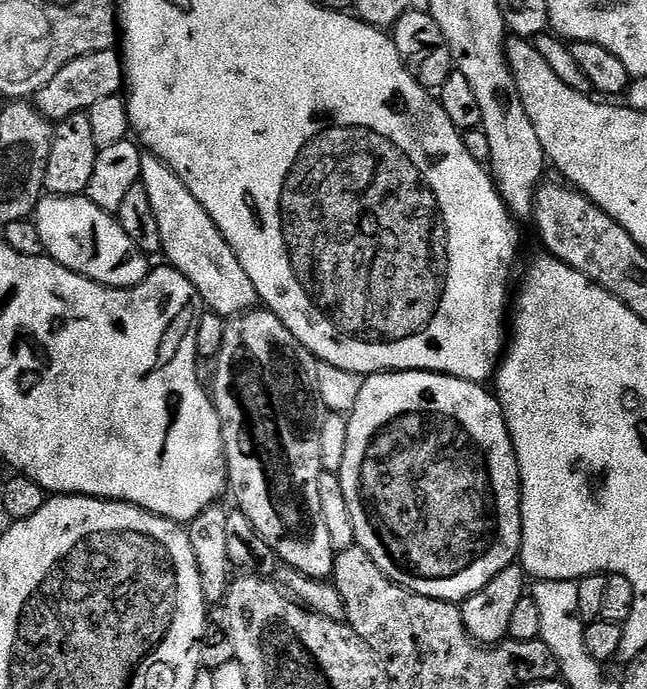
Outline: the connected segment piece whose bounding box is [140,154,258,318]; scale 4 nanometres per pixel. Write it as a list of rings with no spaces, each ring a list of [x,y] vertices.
[[[145,154],[142,158],[140,183],[146,186],[146,195],[150,197],[154,218],[158,218],[162,256],[168,259],[165,261],[171,267],[190,278],[197,297],[211,311],[225,318],[255,309],[258,297],[250,274],[246,274],[230,242],[226,242],[210,214],[206,214],[202,202],[198,202],[198,198],[190,194],[182,178],[178,178],[178,174],[174,174],[174,170],[170,170],[164,160]]]

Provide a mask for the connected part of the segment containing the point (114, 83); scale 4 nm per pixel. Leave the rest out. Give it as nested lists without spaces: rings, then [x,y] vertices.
[[[107,48],[66,62],[50,82],[46,82],[34,96],[40,113],[53,122],[70,118],[75,112],[87,112],[101,98],[117,95],[125,87],[124,61],[119,51]]]

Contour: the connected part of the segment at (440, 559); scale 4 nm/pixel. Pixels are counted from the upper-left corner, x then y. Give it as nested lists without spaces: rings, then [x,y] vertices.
[[[377,372],[376,375],[367,377],[362,386],[362,394],[358,394],[358,402],[353,406],[350,415],[347,417],[348,429],[344,432],[344,457],[340,460],[338,475],[342,482],[342,494],[346,494],[346,506],[350,506],[350,518],[354,522],[356,531],[356,544],[365,548],[376,561],[383,561],[384,548],[392,555],[392,560],[398,567],[404,571],[402,583],[404,587],[409,588],[411,592],[416,592],[420,596],[429,596],[439,600],[450,600],[453,602],[463,602],[468,597],[473,596],[494,574],[506,570],[506,566],[517,563],[520,554],[520,539],[522,538],[522,518],[520,517],[520,467],[516,461],[516,451],[512,445],[512,439],[508,433],[508,423],[504,417],[504,411],[500,408],[500,401],[496,399],[491,391],[488,392],[483,383],[474,380],[463,380],[458,376],[444,376],[440,372]]]

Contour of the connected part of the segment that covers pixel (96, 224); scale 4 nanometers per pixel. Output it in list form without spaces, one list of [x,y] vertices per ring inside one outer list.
[[[45,195],[34,213],[34,223],[45,253],[87,280],[97,280],[111,288],[133,288],[148,276],[149,257],[122,230],[115,215],[104,212],[87,195]]]

